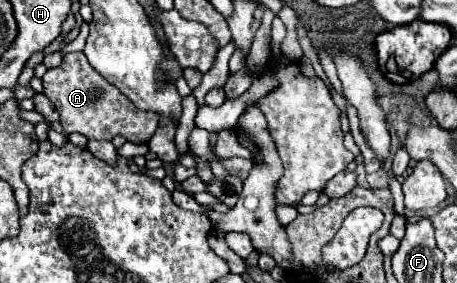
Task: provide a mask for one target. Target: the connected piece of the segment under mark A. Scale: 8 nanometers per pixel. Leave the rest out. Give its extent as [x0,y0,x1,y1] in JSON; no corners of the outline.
[42,53,158,143]

